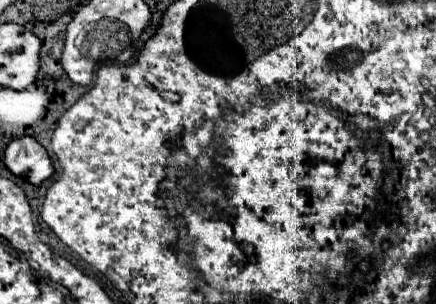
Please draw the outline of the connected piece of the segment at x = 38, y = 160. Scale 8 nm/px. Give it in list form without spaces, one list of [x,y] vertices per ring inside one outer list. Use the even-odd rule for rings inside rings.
[[[22,136],[8,144],[6,166],[12,174],[26,178],[34,186],[40,186],[54,174],[54,166],[46,148],[32,136]]]

